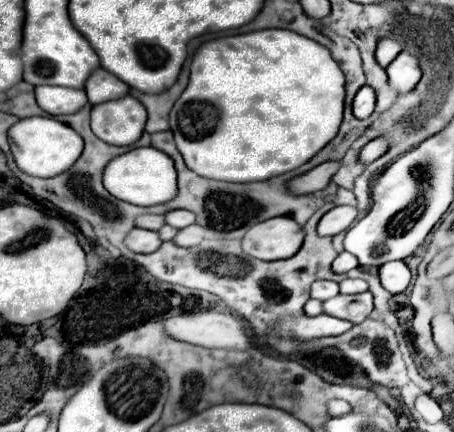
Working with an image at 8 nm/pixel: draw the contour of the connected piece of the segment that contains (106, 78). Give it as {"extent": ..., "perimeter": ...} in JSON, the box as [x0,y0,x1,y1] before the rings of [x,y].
{"extent":[85,68,129,104],"perimeter":[[[97,68],[87,78],[85,92],[91,104],[101,104],[101,102],[117,100],[119,96],[129,94],[129,86],[123,80],[119,80],[117,76],[113,76],[111,72],[107,72],[105,68]]]}

